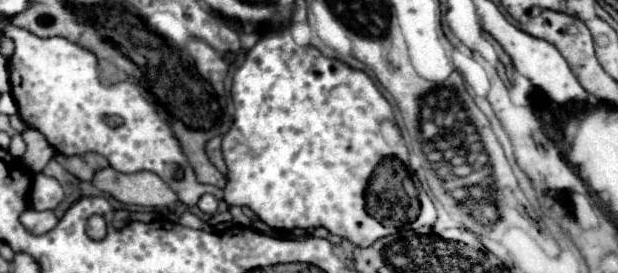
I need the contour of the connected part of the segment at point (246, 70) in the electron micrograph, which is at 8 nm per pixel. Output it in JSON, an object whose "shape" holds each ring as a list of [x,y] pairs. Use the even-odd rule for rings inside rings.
{"shape":[[[280,25],[282,29],[272,29],[270,33],[266,33],[246,55],[246,61],[242,63],[242,67],[234,73],[234,83],[232,83],[232,89],[230,89],[230,95],[232,95],[232,103],[236,107],[236,115],[234,115],[234,125],[230,127],[230,131],[224,135],[222,139],[222,153],[224,153],[224,159],[226,159],[226,165],[228,165],[228,183],[224,187],[224,195],[222,199],[228,203],[228,205],[246,205],[250,207],[258,217],[260,221],[264,221],[268,227],[272,229],[286,229],[286,231],[292,231],[296,227],[300,229],[312,229],[312,227],[326,227],[332,235],[340,235],[344,239],[350,239],[354,245],[372,245],[374,241],[386,237],[386,235],[392,235],[392,227],[386,229],[386,225],[382,225],[380,221],[376,221],[368,211],[366,211],[366,199],[364,199],[364,189],[368,185],[368,179],[372,175],[372,171],[376,169],[376,165],[380,163],[380,159],[388,157],[388,155],[394,155],[398,157],[400,161],[408,163],[408,149],[404,145],[404,139],[400,135],[400,129],[398,125],[394,123],[394,111],[390,107],[390,103],[384,99],[384,95],[378,91],[378,87],[374,85],[374,81],[364,73],[364,71],[356,71],[356,69],[350,69],[346,63],[338,61],[338,59],[330,59],[330,57],[324,57],[316,47],[312,45],[306,45],[306,47],[300,47],[294,43],[294,39],[290,37],[288,29],[284,25]],[[386,119],[390,119],[390,133],[386,133],[384,125],[386,125]]]}

